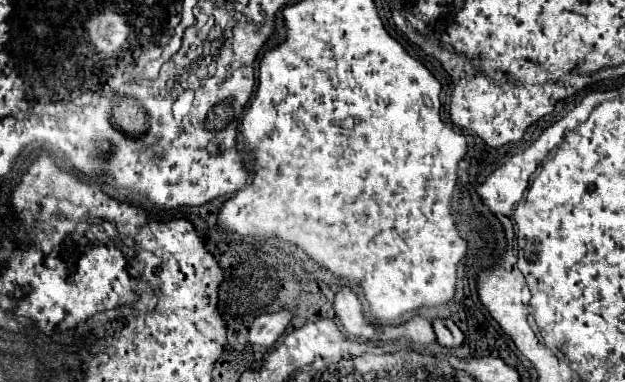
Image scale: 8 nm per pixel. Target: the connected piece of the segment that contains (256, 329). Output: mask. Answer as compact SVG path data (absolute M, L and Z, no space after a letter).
M280 310L280 312L274 312L274 314L262 314L252 322L248 340L254 346L270 348L286 332L292 318L294 318L292 310Z

